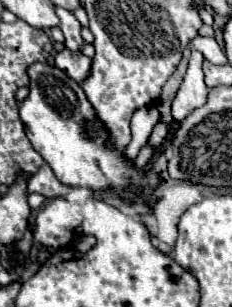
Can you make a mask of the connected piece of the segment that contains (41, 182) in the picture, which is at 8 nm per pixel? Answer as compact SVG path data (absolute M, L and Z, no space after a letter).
M43 163L29 181L29 193L39 193L45 197L65 197L69 191L73 191L73 187L63 185L55 177L55 173L51 173L51 167L47 163Z

